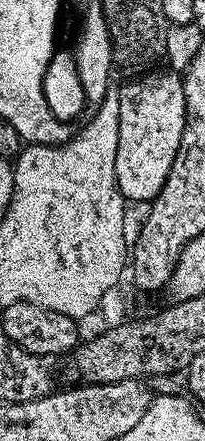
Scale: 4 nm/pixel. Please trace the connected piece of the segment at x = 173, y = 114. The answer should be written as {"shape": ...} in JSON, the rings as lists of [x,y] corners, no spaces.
{"shape":[[[158,70],[135,75],[138,76],[135,80],[118,88],[120,142],[116,142],[116,182],[122,199],[127,202],[149,202],[160,194],[168,170],[172,170],[172,162],[176,162],[176,150],[180,150],[180,138],[184,134],[182,76],[173,70],[154,71]]]}

